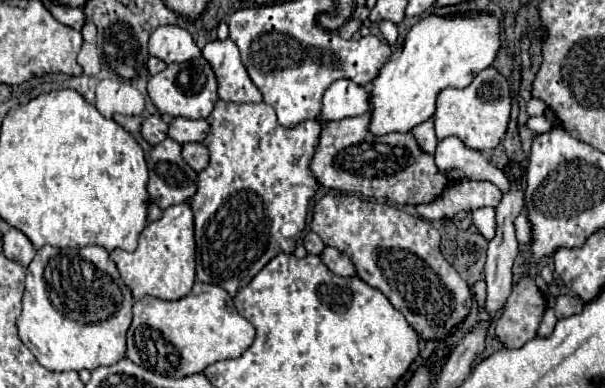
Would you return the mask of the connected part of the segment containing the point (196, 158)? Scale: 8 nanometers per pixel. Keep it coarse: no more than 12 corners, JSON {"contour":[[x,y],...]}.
{"contour":[[185,144],[183,160],[195,172],[209,162],[203,144]]}

